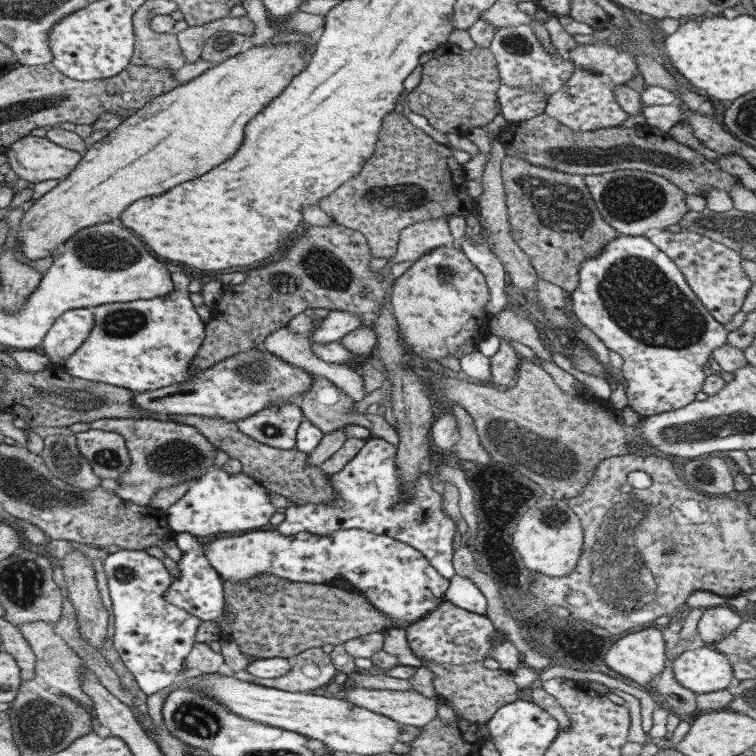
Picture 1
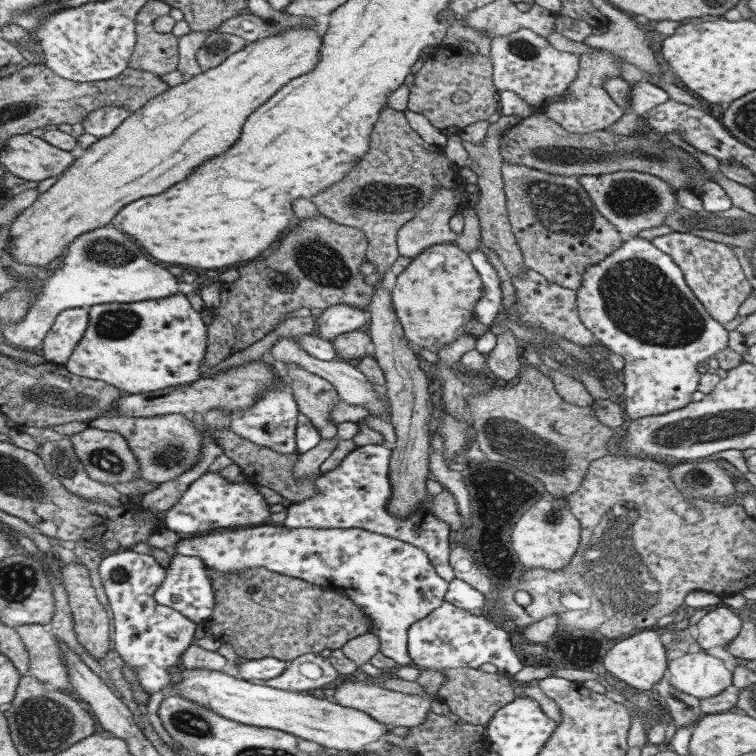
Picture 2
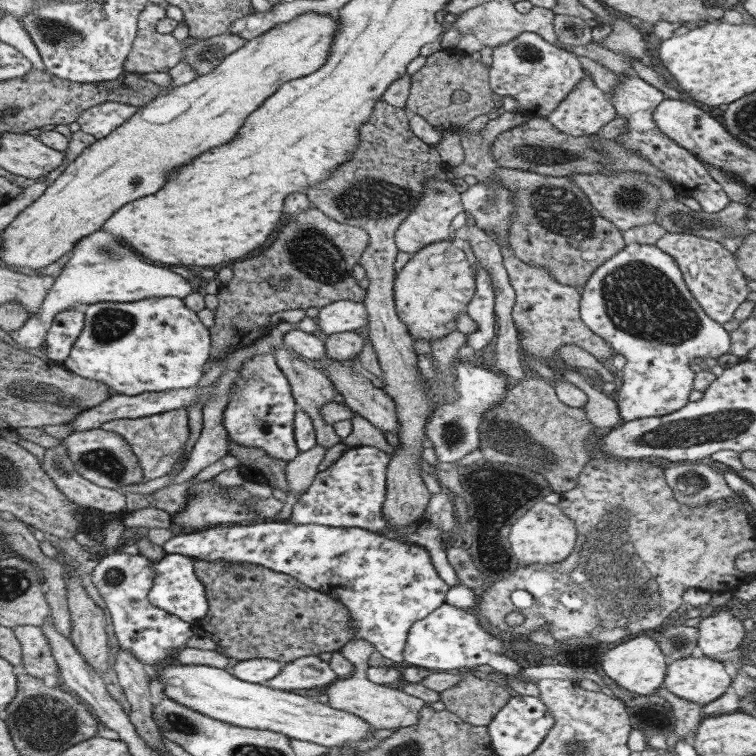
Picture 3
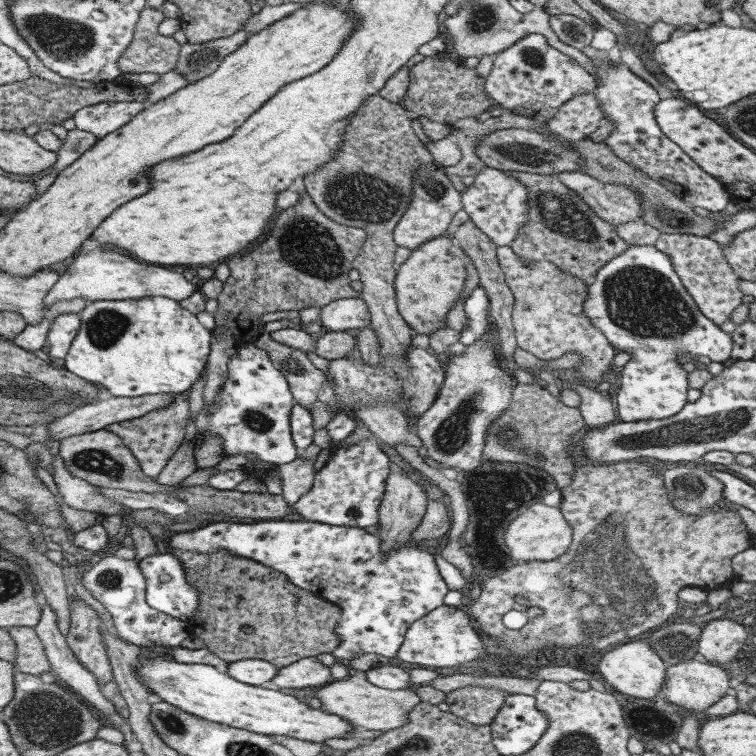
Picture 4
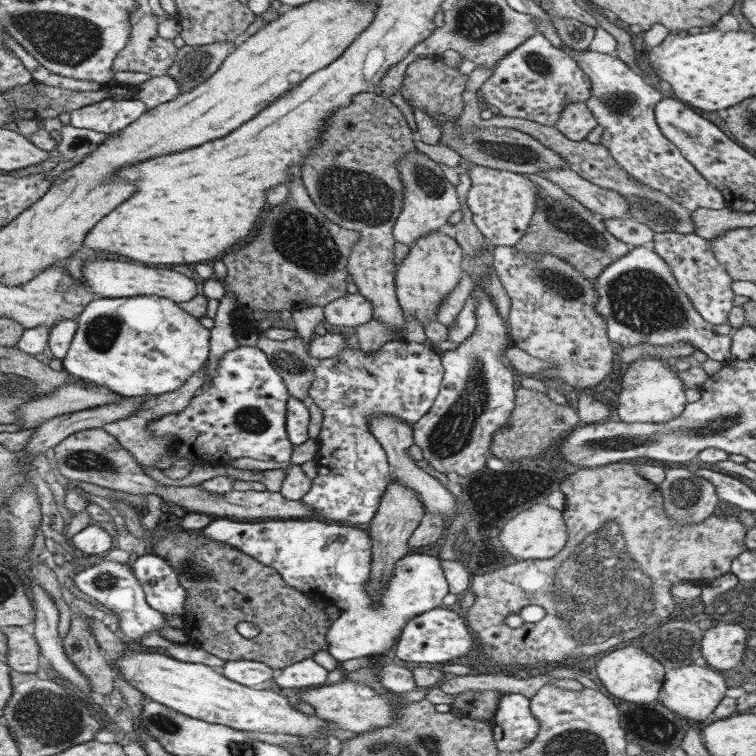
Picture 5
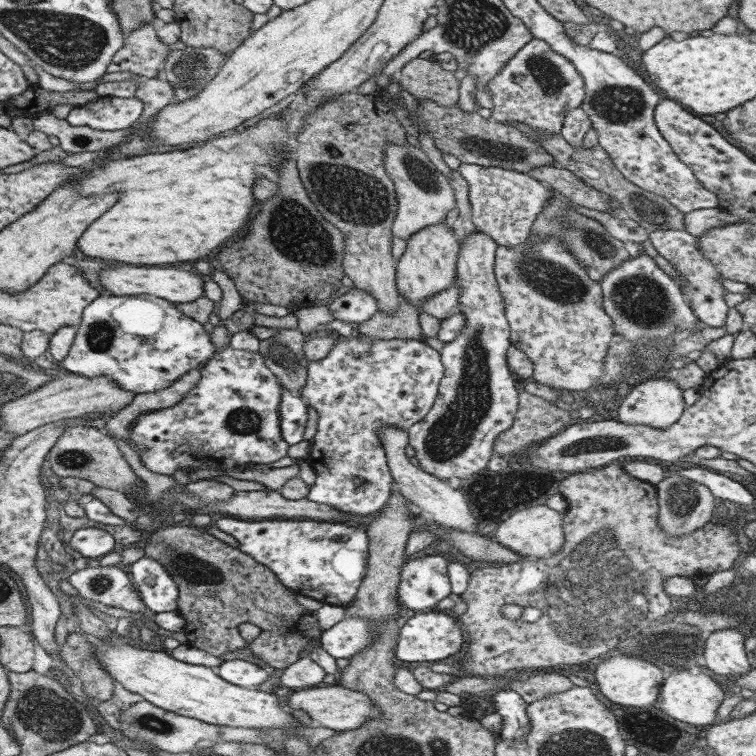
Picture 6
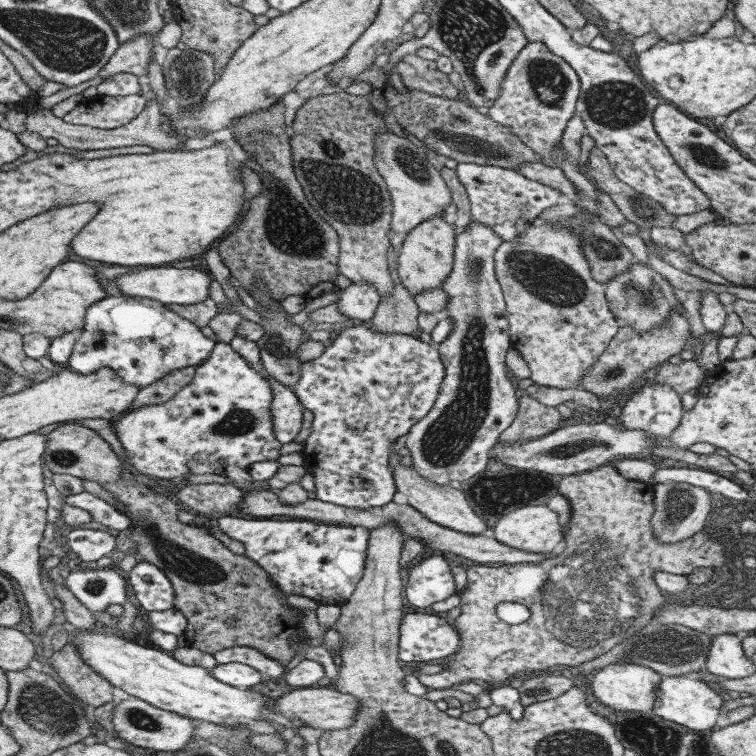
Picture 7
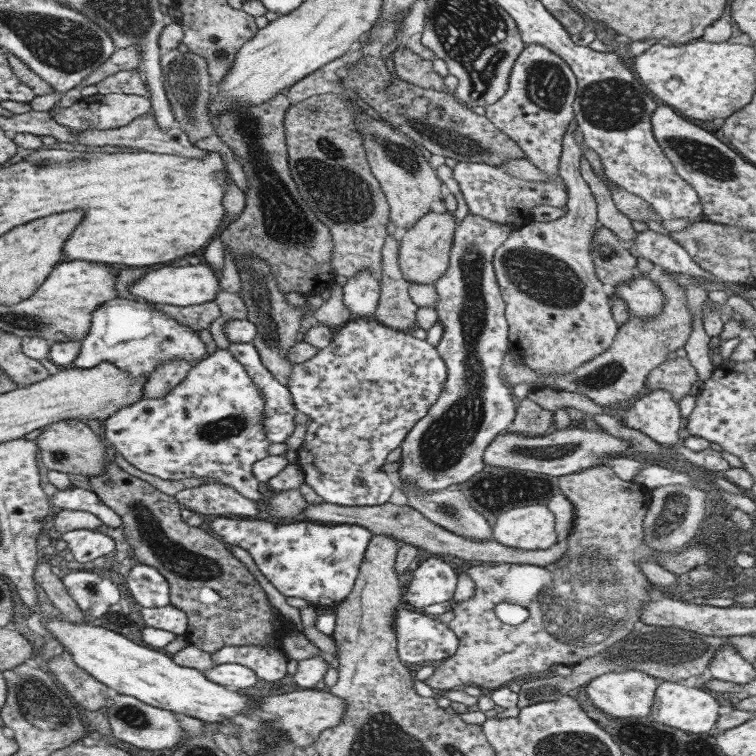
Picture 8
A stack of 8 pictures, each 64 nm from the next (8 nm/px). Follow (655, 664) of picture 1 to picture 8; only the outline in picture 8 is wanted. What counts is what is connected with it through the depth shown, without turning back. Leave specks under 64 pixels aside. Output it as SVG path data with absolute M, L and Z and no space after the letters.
M640 670L607 671L591 679L583 688L583 692L593 706L609 714L612 718L642 718L650 715L655 697L654 691L660 683L661 680L648 676Z

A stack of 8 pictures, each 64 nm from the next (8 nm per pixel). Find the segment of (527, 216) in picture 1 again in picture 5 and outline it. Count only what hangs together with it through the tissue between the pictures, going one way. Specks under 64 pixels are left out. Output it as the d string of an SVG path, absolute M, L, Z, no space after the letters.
M537 173L522 174L537 188L535 211L522 238L513 246L519 253L550 254L578 271L587 281L593 282L596 277L617 258L624 256L630 249L621 240L613 237L604 222L576 202L571 196L563 193L559 186L539 176Z

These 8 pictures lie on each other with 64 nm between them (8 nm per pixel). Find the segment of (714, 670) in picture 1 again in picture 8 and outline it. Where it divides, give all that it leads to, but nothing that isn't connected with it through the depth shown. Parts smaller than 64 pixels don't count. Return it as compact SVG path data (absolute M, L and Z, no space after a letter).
M689 681L661 682L654 691L655 697L650 709L650 718L654 722L683 730L685 733L713 732L713 725L719 720L717 715L719 704L705 689L693 688L692 685Z

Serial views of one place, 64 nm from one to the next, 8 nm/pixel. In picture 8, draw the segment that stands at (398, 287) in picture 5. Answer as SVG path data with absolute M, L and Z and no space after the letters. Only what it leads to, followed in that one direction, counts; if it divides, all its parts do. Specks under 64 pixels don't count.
M429 212L419 218L398 242L397 263L402 278L411 284L434 284L449 267L455 220L453 214Z

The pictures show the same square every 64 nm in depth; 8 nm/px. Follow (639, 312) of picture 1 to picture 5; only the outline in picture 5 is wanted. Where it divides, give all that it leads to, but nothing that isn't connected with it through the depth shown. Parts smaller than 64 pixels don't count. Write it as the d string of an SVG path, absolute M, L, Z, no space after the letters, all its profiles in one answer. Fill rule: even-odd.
M650 245L630 248L624 256L611 262L611 265L607 266L593 281L593 288L595 288L595 296L597 296L594 306L595 312L603 316L607 339L617 349L643 343L649 343L653 346L671 346L677 342L683 342L720 363L731 359L729 334L717 336L713 332L713 325L705 322L699 316L687 295L679 288L669 266L663 261L663 258L655 253ZM645 357L629 363L627 371L621 375L618 389L613 391L616 398L614 419L624 423L661 423L679 416L686 405L683 381L676 369L671 369L659 358Z

